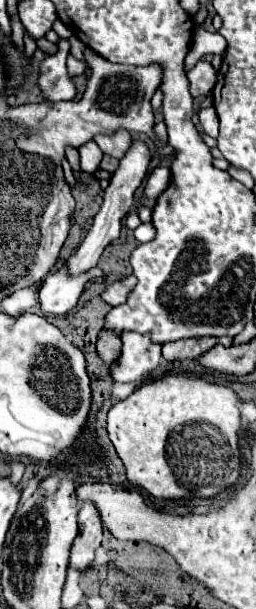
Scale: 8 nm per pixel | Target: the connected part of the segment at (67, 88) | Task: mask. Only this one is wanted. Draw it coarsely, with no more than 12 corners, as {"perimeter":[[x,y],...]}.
{"perimeter":[[69,41],[41,63],[39,85],[49,101],[77,93],[65,69]]}

